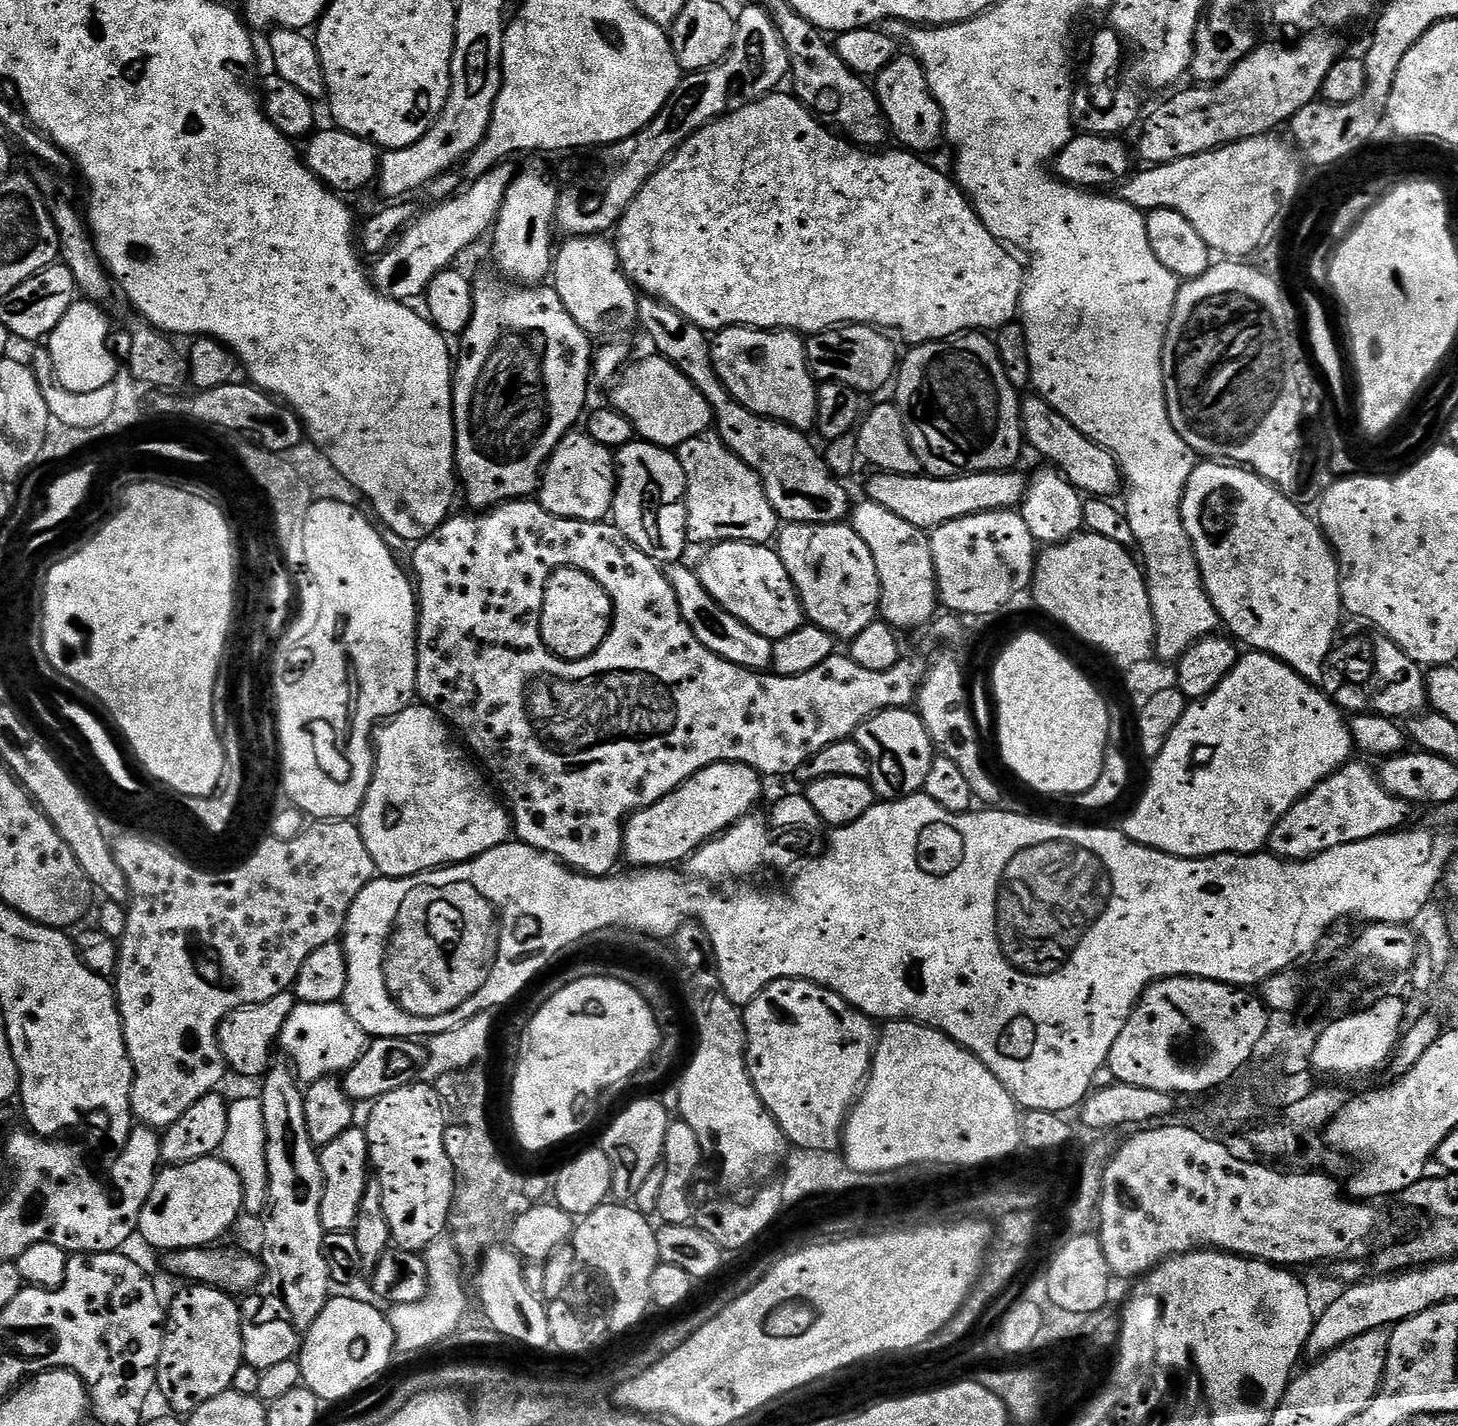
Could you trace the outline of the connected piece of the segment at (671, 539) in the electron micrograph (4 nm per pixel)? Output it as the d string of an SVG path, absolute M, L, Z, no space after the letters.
M633 439L631 444L622 446L615 453L616 497L612 503L611 519L624 537L642 550L652 560L667 566L681 559L684 547L689 547L688 538L688 487L686 474L680 465L680 457L675 451L659 448L647 440Z

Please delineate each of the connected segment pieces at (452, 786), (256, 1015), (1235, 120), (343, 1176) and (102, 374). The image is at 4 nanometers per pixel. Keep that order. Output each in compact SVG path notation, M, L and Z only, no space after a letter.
M423 702L409 704L375 733L372 781L360 807L358 823L366 850L370 850L381 877L416 876L433 868L463 864L486 850L509 843L514 832L509 809L492 797L480 777L481 769L469 759L458 740L456 745L455 739L453 729Z
M289 990L270 998L267 1002L238 1006L238 1010L231 1012L216 1031L216 1040L220 1043L225 1065L231 1071L233 1068L240 1076L267 1076L274 1063L272 1047L277 1047L283 1027L297 1003L295 991Z
M1312 32L1302 37L1293 48L1288 44L1263 44L1253 48L1251 54L1242 58L1242 62L1238 62L1238 66L1234 66L1230 74L1226 74L1226 78L1217 84L1181 87L1176 90L1181 92L1173 91L1169 100L1162 101L1149 116L1147 113L1138 128L1140 141L1134 144L1139 159L1141 156L1143 163L1148 166L1169 164L1178 162L1178 158L1212 152L1215 148L1223 148L1239 140L1275 133L1279 124L1287 125L1304 106L1320 96L1322 82L1326 74L1330 74L1330 66L1334 66L1342 55L1339 38L1328 32Z
M363 1127L346 1129L334 1142L323 1145L318 1152L320 1169L324 1175L320 1217L325 1232L352 1232L364 1201L369 1195L370 1161L368 1158L368 1134Z
M75 302L46 337L48 353L54 358L54 374L58 374L58 382L62 382L66 390L74 390L74 394L91 394L117 379L116 360L108 349L108 316L104 311L95 304Z

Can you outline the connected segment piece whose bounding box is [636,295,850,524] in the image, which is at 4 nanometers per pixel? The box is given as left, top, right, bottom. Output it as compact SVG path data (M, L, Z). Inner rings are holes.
M641 295L638 299L639 327L648 331L657 353L670 361L706 398L712 411L715 431L725 446L730 449L746 466L758 474L781 521L789 524L839 524L849 515L848 492L841 481L832 475L824 457L807 440L799 428L791 428L779 420L769 420L766 416L757 416L748 408L741 406L726 390L718 378L712 361L710 336L705 329L690 322L678 310L669 304L655 300L653 296Z

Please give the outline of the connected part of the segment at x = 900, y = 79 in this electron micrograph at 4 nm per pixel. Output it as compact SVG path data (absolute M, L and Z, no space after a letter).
M908 54L897 55L895 60L877 72L874 77L874 91L885 121L890 129L891 139L897 140L901 149L917 154L928 154L945 139L944 115L938 102L932 97L926 74L916 59Z

